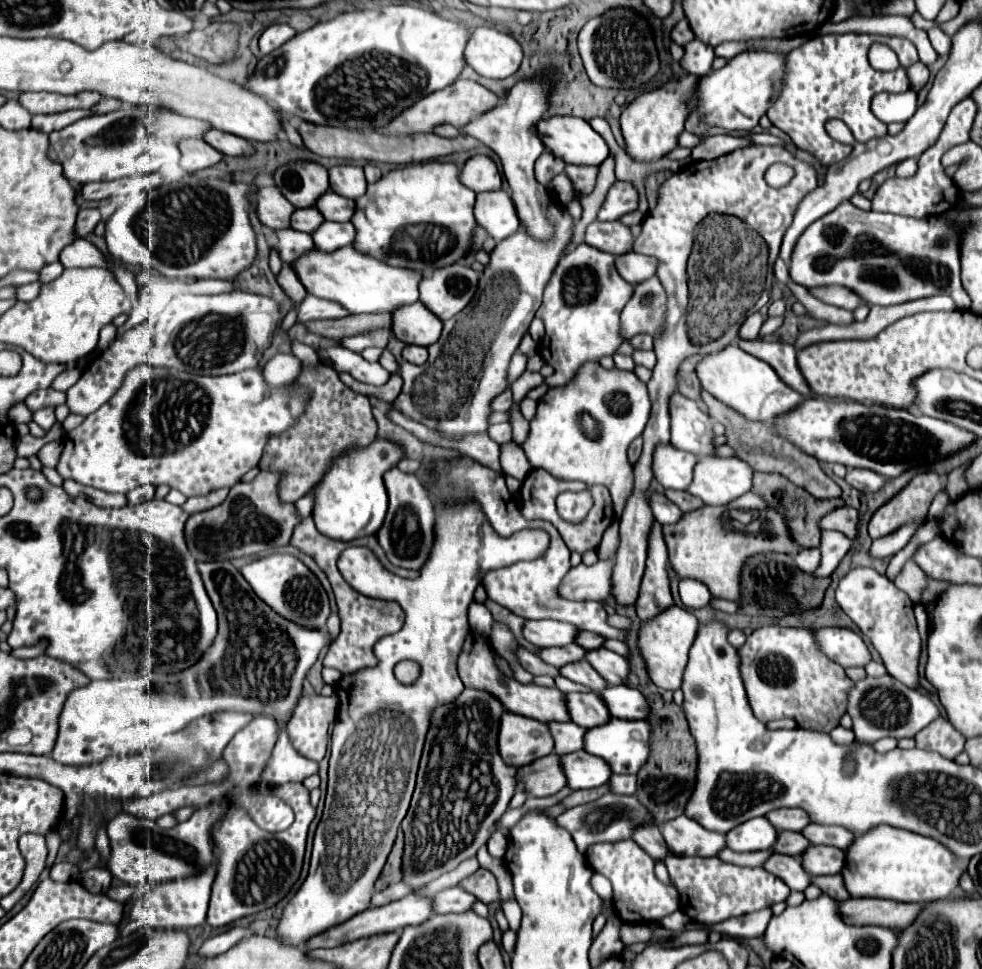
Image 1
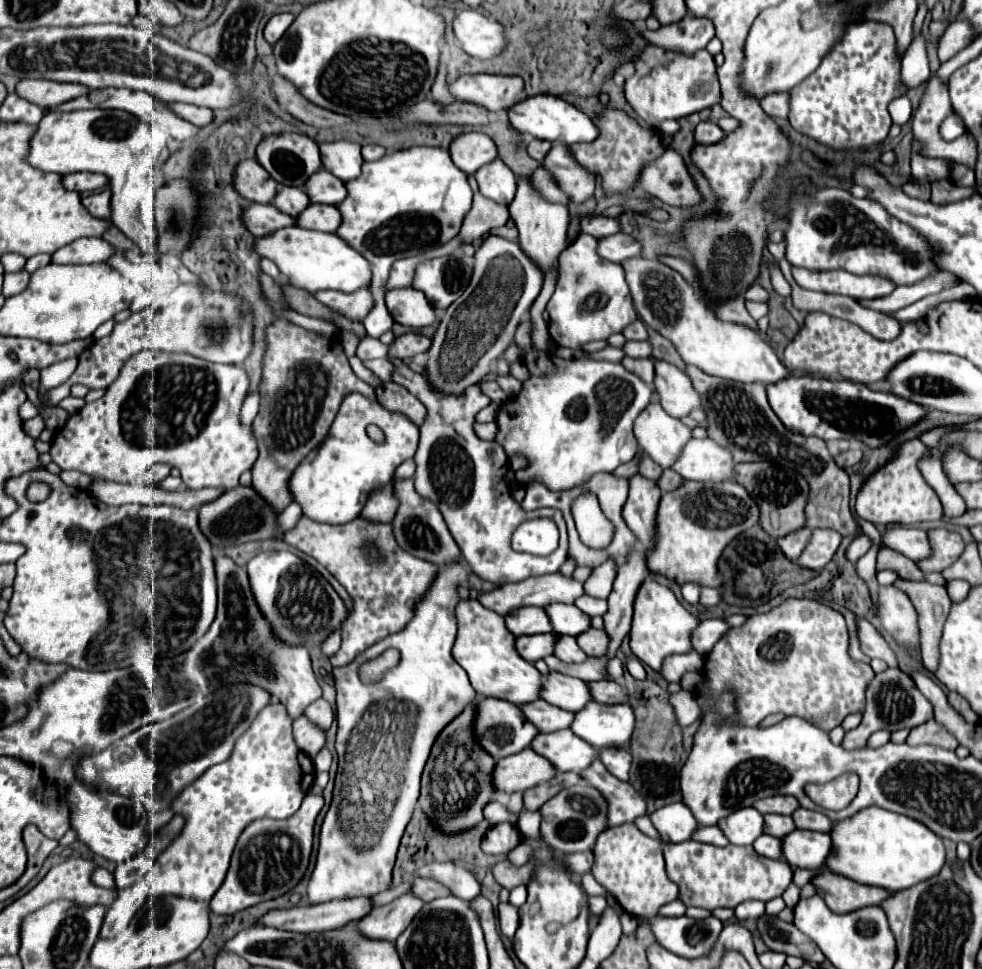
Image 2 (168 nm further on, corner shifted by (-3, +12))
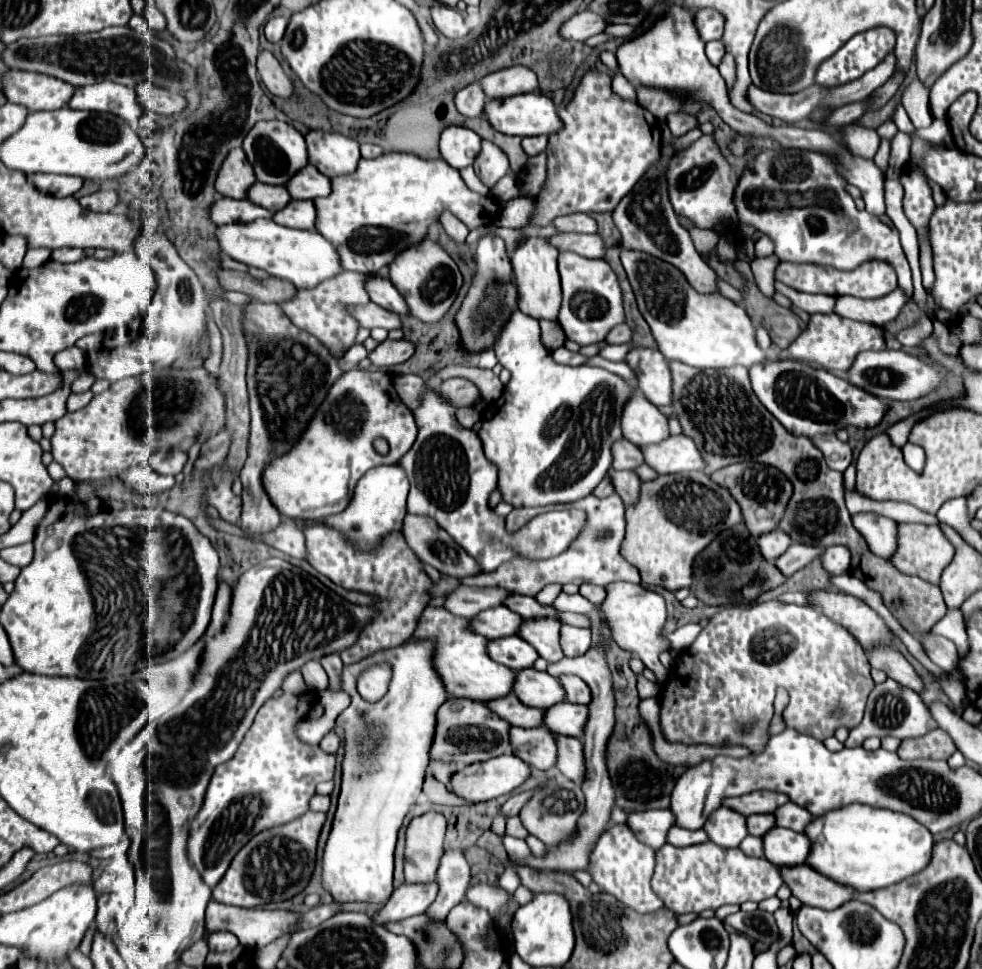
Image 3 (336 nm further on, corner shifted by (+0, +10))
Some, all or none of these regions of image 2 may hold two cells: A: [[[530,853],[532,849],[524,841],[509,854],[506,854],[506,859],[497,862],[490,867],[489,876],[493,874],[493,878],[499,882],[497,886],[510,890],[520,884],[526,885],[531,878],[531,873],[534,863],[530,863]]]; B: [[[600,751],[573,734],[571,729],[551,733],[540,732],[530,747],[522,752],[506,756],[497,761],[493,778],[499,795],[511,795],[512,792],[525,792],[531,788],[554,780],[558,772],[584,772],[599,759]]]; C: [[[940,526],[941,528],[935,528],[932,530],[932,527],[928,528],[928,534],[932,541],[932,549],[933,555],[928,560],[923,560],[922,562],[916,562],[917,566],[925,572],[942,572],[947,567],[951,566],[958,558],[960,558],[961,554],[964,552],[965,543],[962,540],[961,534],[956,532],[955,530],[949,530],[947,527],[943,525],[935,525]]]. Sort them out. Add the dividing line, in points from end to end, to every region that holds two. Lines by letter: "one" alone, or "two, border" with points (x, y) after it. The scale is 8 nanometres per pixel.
A: two, border (506, 859), (515, 866), (528, 862)
B: two, border (530, 747), (546, 757), (558, 771)
C: one

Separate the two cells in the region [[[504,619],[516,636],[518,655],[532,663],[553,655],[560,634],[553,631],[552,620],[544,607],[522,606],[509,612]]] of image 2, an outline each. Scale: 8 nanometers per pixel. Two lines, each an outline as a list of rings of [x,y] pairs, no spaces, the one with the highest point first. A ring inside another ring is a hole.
[[[522,606],[504,617],[507,628],[516,637],[554,632],[552,620],[544,607]]]
[[[555,632],[516,637],[517,653],[528,662],[536,663],[537,660],[553,655],[559,639],[560,634]]]

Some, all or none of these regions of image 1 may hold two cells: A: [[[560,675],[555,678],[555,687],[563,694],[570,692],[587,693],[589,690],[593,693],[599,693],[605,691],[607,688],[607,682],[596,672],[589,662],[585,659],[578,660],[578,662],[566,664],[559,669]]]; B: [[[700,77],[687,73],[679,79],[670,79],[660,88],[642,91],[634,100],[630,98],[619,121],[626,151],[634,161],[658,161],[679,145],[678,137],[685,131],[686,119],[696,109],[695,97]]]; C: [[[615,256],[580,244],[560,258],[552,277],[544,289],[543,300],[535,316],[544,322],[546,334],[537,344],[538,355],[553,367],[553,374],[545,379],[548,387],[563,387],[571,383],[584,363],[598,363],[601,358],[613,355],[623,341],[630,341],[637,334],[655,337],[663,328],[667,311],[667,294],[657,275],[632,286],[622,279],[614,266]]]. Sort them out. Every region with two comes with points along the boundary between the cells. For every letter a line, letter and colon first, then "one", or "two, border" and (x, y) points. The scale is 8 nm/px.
A: two, border (561, 675), (574, 682), (581, 683), (588, 690)
B: one
C: two, border (634, 286), (631, 296), (620, 313), (620, 333), (624, 339)

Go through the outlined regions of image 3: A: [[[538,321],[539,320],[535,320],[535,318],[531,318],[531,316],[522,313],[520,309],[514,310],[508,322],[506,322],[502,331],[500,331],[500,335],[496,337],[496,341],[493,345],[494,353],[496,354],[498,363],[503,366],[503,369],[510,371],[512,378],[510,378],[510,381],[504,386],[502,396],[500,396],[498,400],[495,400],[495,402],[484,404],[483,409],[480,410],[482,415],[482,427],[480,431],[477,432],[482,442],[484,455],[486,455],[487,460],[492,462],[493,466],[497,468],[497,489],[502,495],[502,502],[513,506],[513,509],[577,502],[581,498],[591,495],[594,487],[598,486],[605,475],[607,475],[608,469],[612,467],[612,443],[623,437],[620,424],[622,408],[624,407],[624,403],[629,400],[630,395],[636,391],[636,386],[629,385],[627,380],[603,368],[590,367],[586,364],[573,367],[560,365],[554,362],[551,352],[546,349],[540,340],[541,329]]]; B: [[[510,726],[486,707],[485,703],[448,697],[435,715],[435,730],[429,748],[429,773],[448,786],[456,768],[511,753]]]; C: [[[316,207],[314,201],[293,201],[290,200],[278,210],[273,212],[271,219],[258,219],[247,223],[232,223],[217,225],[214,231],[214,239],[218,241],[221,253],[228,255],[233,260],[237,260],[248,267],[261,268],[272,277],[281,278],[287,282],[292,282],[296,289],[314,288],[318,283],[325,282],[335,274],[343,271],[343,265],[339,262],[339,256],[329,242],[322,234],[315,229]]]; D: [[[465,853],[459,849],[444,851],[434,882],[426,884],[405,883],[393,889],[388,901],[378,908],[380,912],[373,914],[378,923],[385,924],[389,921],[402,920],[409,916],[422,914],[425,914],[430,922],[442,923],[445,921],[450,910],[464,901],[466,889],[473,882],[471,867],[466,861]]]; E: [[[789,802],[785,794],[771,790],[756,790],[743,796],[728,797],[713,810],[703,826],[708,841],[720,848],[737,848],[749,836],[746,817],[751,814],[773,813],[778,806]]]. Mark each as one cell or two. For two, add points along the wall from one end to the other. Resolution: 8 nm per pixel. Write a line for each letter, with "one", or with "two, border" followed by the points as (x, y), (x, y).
A: one
B: two, border (429, 761), (439, 760), (456, 767)
C: two, border (270, 219), (288, 227), (314, 229)
D: two, border (436, 880), (438, 891), (425, 910), (425, 913)
E: two, border (721, 806), (730, 807), (745, 817)

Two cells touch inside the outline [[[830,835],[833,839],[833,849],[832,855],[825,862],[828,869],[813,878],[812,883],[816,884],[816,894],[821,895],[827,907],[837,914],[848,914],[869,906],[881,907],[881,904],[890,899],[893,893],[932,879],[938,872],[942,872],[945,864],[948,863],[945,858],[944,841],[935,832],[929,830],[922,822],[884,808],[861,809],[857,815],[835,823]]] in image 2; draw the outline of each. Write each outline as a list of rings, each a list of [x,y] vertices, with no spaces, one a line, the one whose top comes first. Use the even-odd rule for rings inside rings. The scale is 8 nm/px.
[[[884,808],[861,809],[857,815],[835,823],[830,835],[833,839],[832,855],[825,862],[829,871],[845,876],[858,884],[890,889],[893,893],[904,891],[916,884],[924,883],[924,880],[932,879],[933,876],[937,876],[938,872],[942,872],[945,864],[948,863],[945,858],[944,841],[935,832],[929,830],[922,822],[917,822],[903,814],[884,810]]]
[[[829,869],[813,878],[812,883],[816,884],[816,894],[821,895],[827,907],[837,914],[848,914],[869,906],[881,907],[893,895],[890,889],[858,884]]]

